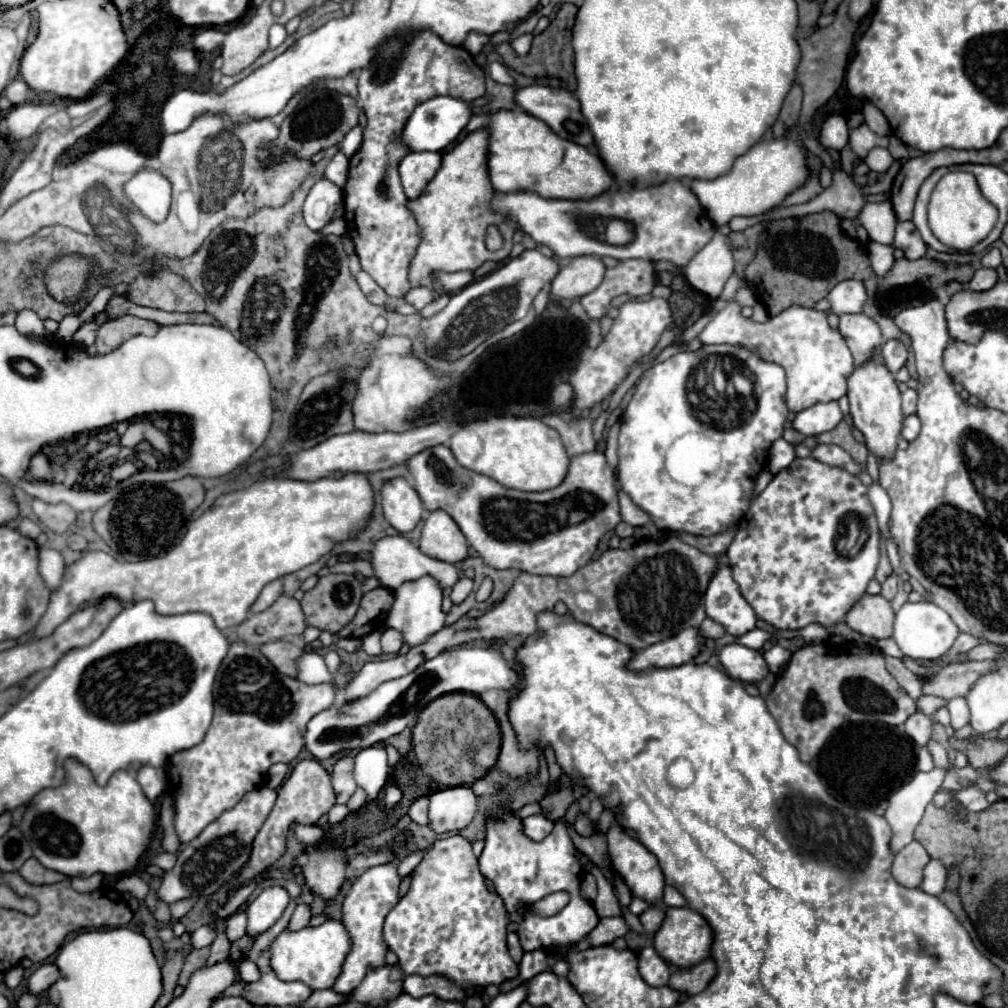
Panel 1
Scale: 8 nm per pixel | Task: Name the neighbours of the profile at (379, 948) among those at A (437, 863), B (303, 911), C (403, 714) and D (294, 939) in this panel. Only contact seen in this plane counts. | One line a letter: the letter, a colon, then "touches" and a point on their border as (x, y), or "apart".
A: touches (383, 923)
B: apart
C: apart
D: touches (345, 953)

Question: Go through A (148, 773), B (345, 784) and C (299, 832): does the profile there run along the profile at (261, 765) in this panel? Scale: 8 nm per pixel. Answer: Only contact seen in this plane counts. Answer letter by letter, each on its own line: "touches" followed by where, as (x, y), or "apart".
A: touches (167, 779)
B: apart
C: apart

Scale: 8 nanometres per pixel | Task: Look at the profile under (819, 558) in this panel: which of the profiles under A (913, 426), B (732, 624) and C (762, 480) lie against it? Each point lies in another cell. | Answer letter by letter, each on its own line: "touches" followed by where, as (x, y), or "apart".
A: apart
B: touches (740, 591)
C: touches (764, 488)

